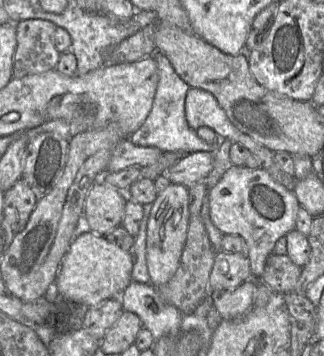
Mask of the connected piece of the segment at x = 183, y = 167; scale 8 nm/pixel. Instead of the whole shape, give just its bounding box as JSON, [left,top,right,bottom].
[165,151,213,187]

